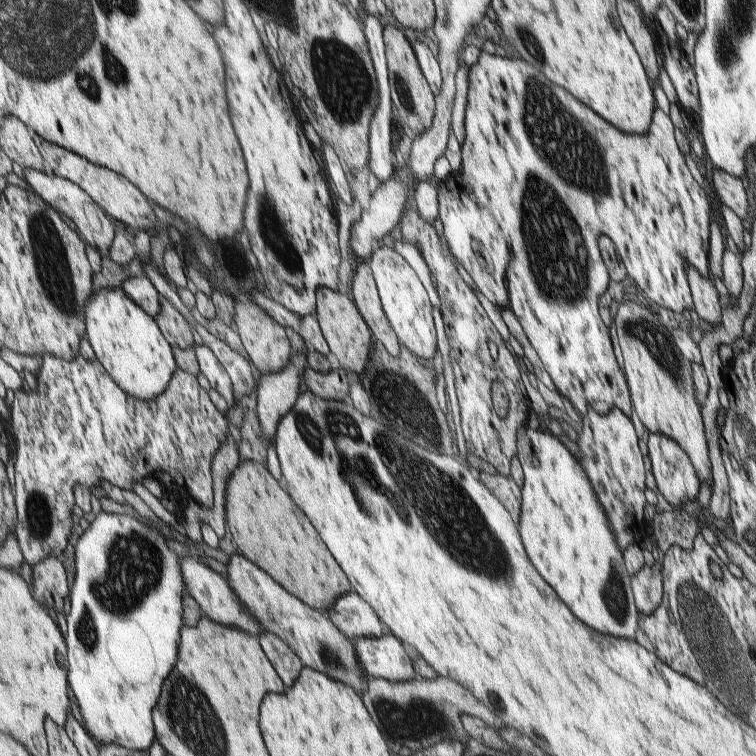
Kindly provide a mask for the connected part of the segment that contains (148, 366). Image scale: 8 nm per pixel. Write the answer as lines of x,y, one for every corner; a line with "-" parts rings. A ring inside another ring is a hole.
124,287
104,288
102,292
94,293
87,304
87,316
89,342
112,378
128,394
144,402
163,397
179,369
175,355
178,349
168,342
157,318
152,318
139,302
128,298

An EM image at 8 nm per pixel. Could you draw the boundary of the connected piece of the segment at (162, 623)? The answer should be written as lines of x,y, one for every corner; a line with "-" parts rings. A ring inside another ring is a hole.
98,510
98,515
91,527
83,532
75,550
75,566
77,573
75,575
75,583
71,596
71,611
66,618
70,620
70,630
68,630
68,644
72,646
72,654
70,654
70,662
72,662
72,688
76,691
75,699
79,700
81,713
86,724
88,732
104,746
107,744
119,744
128,748
128,750
156,750
157,730
155,727
155,709
158,708
160,696
162,696
162,688
166,684
166,678
172,674
172,670
176,670
179,665
180,648
183,645
183,628
187,624
185,613
187,610
184,598
189,594
188,585
184,582
183,559
168,546
167,536
158,532
154,526
140,522
138,518
130,516
130,514
111,514
103,510

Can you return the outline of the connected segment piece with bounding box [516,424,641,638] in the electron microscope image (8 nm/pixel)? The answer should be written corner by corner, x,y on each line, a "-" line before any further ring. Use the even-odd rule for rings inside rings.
526,424
518,428
516,439
517,458
521,462
524,474
524,486
521,488
522,506
520,518
516,521
520,535
527,548
532,562
536,562
536,570
556,586
556,594
576,610
578,618
584,618
588,626
596,626
596,630
612,636
622,638
636,638
636,631
640,625
639,608
636,607
634,592
632,592
632,576
626,570
622,560
622,547
608,526
602,506
596,500
595,486
587,471
574,460
574,456
564,448
556,436
546,432
539,432
538,428
530,428

